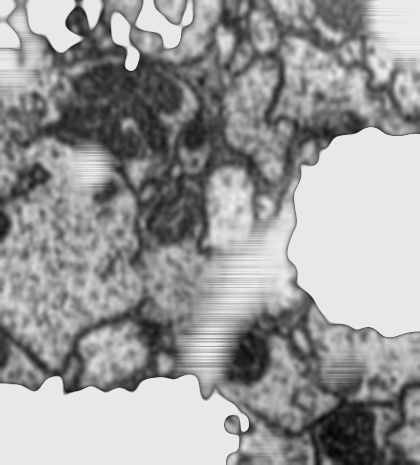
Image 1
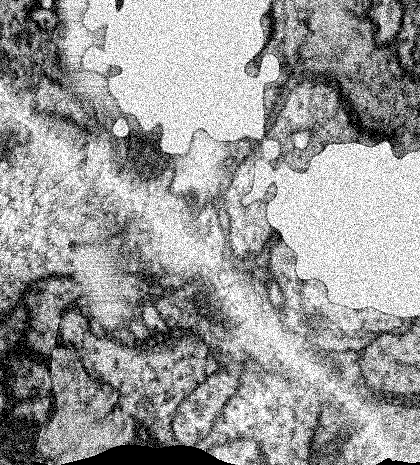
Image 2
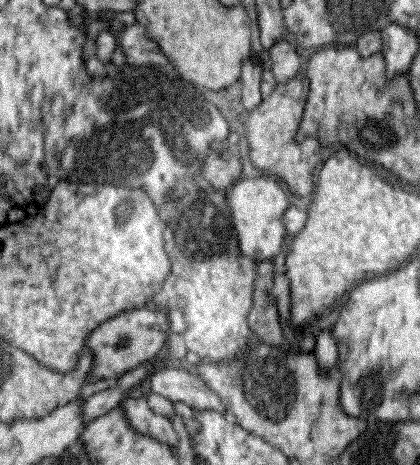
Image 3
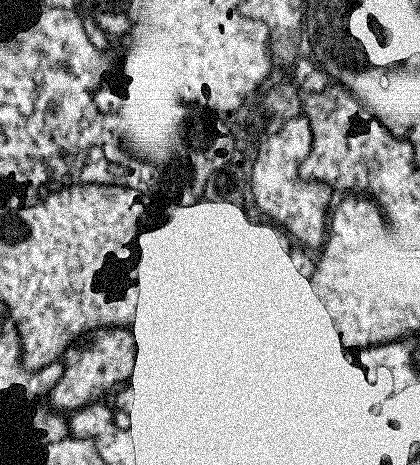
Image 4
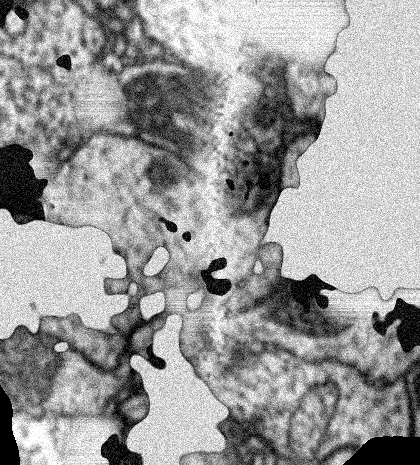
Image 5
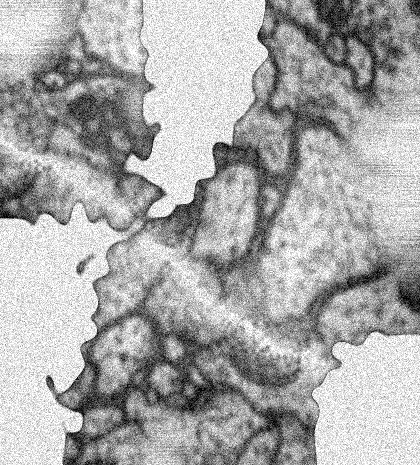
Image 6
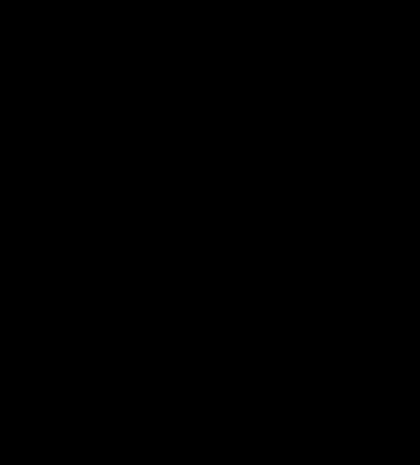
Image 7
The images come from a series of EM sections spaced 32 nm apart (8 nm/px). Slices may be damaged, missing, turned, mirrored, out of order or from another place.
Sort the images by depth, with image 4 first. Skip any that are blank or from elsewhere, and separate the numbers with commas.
4, 2, 6, 5, 1, 3

